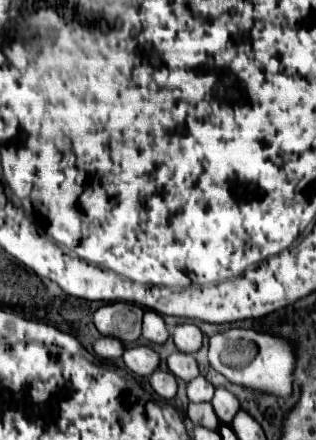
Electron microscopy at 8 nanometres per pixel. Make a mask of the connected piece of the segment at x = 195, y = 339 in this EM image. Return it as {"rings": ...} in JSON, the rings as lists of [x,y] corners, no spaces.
{"rings":[[[179,324],[173,328],[173,340],[175,340],[175,346],[177,350],[181,352],[197,352],[203,344],[203,334],[201,330],[195,326],[195,324]]]}

